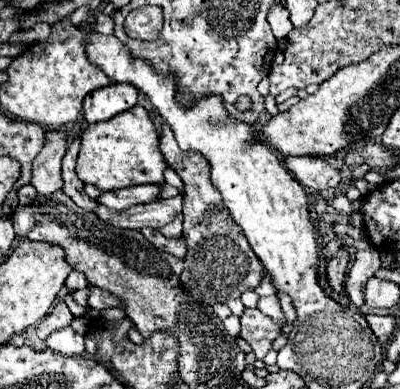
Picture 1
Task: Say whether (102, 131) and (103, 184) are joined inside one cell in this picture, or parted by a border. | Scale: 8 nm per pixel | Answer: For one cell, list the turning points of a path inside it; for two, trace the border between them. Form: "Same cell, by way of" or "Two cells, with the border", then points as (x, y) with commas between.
Same cell, by way of (92, 136), (104, 182)

